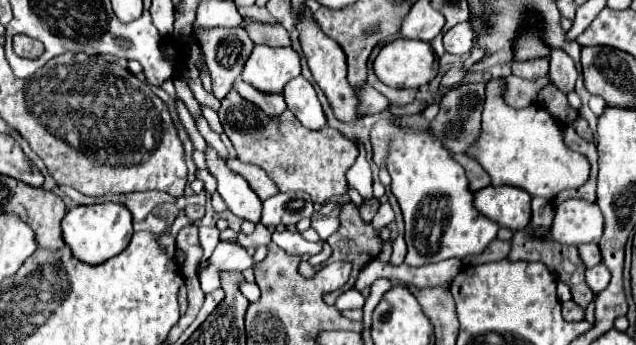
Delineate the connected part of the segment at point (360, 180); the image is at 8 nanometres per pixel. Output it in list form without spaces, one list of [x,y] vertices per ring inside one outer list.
[[[359,143],[357,161],[347,171],[347,183],[349,183],[349,187],[355,187],[363,199],[371,199],[371,195],[373,195],[373,191],[371,191],[371,169],[369,169],[369,163],[365,159],[363,143]]]

